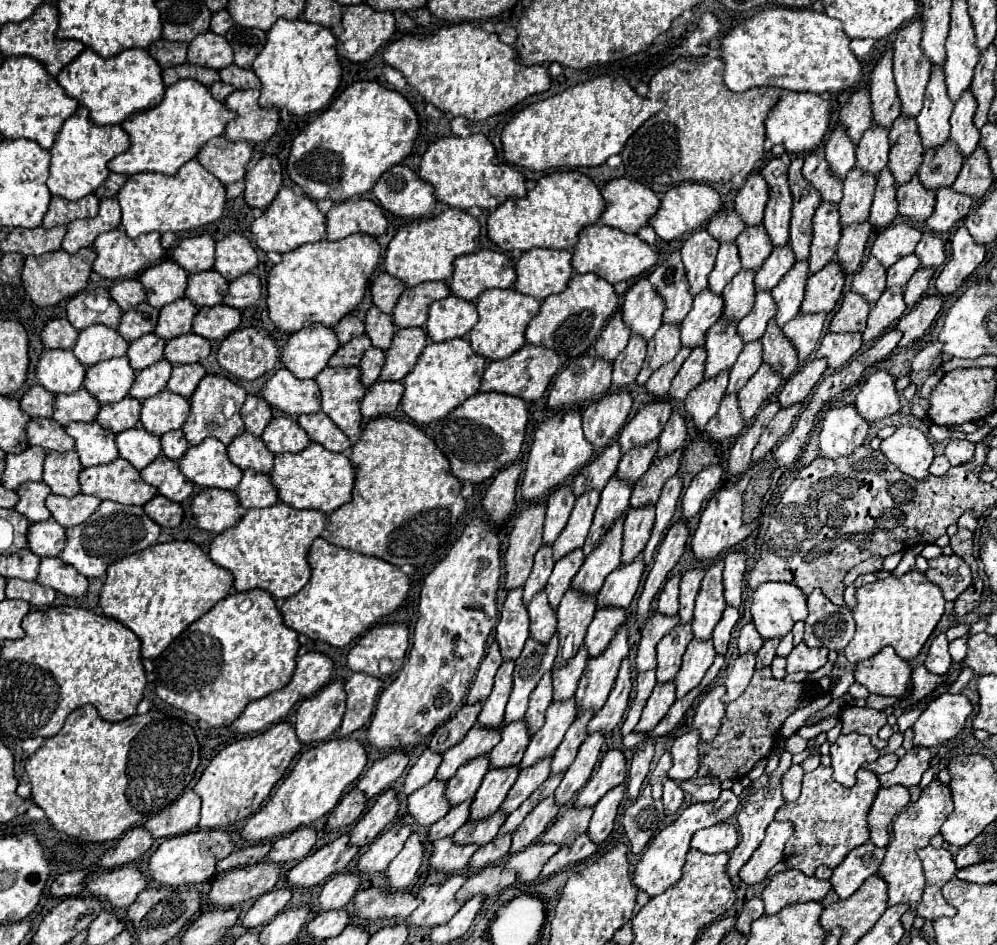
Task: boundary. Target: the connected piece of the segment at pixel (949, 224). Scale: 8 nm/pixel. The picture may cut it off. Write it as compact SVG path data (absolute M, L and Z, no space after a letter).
M952 187L938 189L936 207L934 213L926 219L926 227L934 233L950 231L956 223L960 223L968 215L972 203L974 199L970 195L958 195Z

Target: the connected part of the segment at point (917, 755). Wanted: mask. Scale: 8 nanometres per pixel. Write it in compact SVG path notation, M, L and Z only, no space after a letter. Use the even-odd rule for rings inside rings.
M914 747L910 751L906 751L906 755L902 759L898 759L898 765L894 767L894 771L878 775L880 785L882 787L892 787L892 785L918 785L924 771L930 765L930 751L924 747Z

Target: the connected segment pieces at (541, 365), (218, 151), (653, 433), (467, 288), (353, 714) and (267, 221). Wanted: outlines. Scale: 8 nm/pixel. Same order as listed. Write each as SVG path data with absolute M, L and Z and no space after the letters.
M526 343L522 349L512 353L508 359L490 361L486 365L484 375L482 375L482 383L480 383L480 391L498 391L498 393L514 395L514 397L520 397L528 403L538 401L544 395L544 391L548 389L548 385L550 385L552 377L558 373L558 369L560 369L560 359L554 351Z
M222 135L204 143L196 155L202 167L208 169L212 175L216 175L224 185L244 179L250 157L252 145L248 145L246 141L232 143Z
M654 401L644 405L620 431L618 441L622 445L622 453L632 449L634 445L646 445L656 441L662 433L666 419L670 417L672 405L668 401Z
M482 249L478 253L462 255L454 261L454 275L448 287L452 295L474 301L484 289L512 287L514 279L514 265L504 253Z
M352 673L348 677L344 687L348 693L348 701L346 701L346 715L338 729L340 737L346 737L352 731L360 729L370 719L376 705L376 697L382 687L384 679L374 679L362 673Z
M282 187L278 191L278 195L274 197L274 201L264 209L264 213L252 221L250 231L254 235L256 245L264 253L268 253L268 251L286 253L286 251L292 251L294 247L304 245L304 243L314 243L314 241L324 239L326 217L324 217L324 213L320 213L314 199L310 199L304 193L294 191L290 187Z

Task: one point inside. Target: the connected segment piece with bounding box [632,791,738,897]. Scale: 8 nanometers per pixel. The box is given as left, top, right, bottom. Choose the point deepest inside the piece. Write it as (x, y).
(660, 867)

